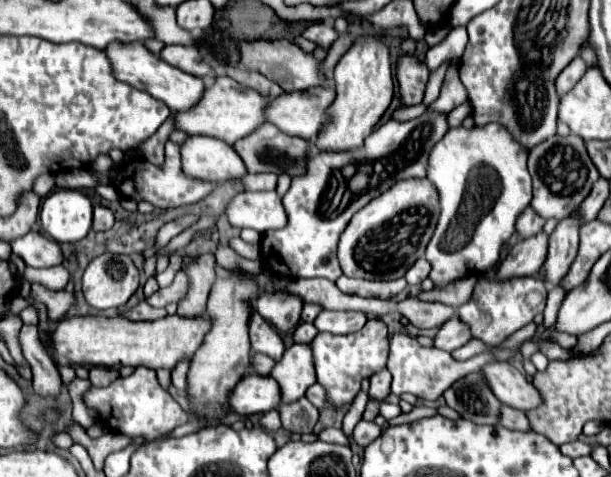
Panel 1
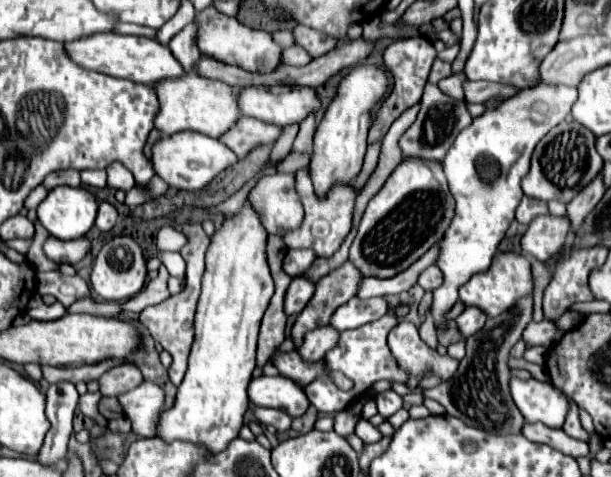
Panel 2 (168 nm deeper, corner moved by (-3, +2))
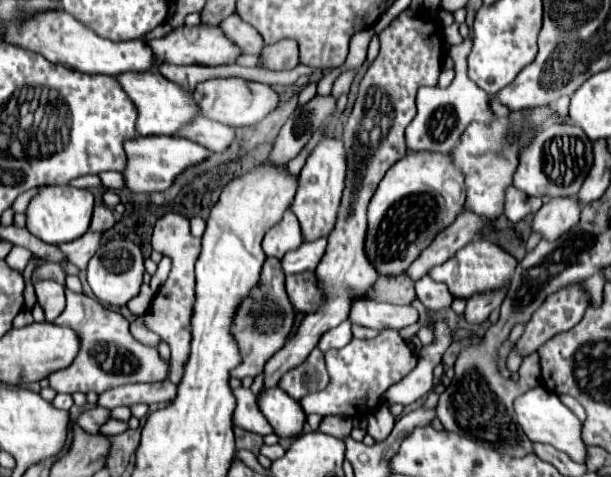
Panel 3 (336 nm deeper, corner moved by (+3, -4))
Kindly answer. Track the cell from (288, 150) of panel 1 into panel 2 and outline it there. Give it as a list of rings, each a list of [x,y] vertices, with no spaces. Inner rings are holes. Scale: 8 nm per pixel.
[[[240,117],[222,137],[220,141],[230,147],[240,159],[250,151],[254,149],[256,145],[262,145],[262,143],[274,143],[278,137],[280,137],[282,129],[276,127],[276,125],[270,125],[270,123],[264,123],[264,121],[258,121],[258,119],[252,119],[252,117]]]

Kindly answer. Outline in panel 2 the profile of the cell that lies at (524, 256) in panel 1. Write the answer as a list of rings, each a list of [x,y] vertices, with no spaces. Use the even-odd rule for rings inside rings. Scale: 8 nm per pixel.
[[[552,213],[538,215],[536,221],[528,225],[528,231],[522,237],[522,249],[526,255],[534,255],[540,261],[550,259],[558,253],[570,233],[568,217],[556,217]]]

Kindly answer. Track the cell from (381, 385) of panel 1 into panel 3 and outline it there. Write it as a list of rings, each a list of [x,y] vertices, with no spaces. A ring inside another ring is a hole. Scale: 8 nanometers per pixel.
[[[380,405],[374,413],[370,413],[368,417],[368,433],[376,439],[382,441],[386,439],[386,435],[390,435],[392,427],[394,427],[394,415],[390,413],[390,409],[386,405]]]

